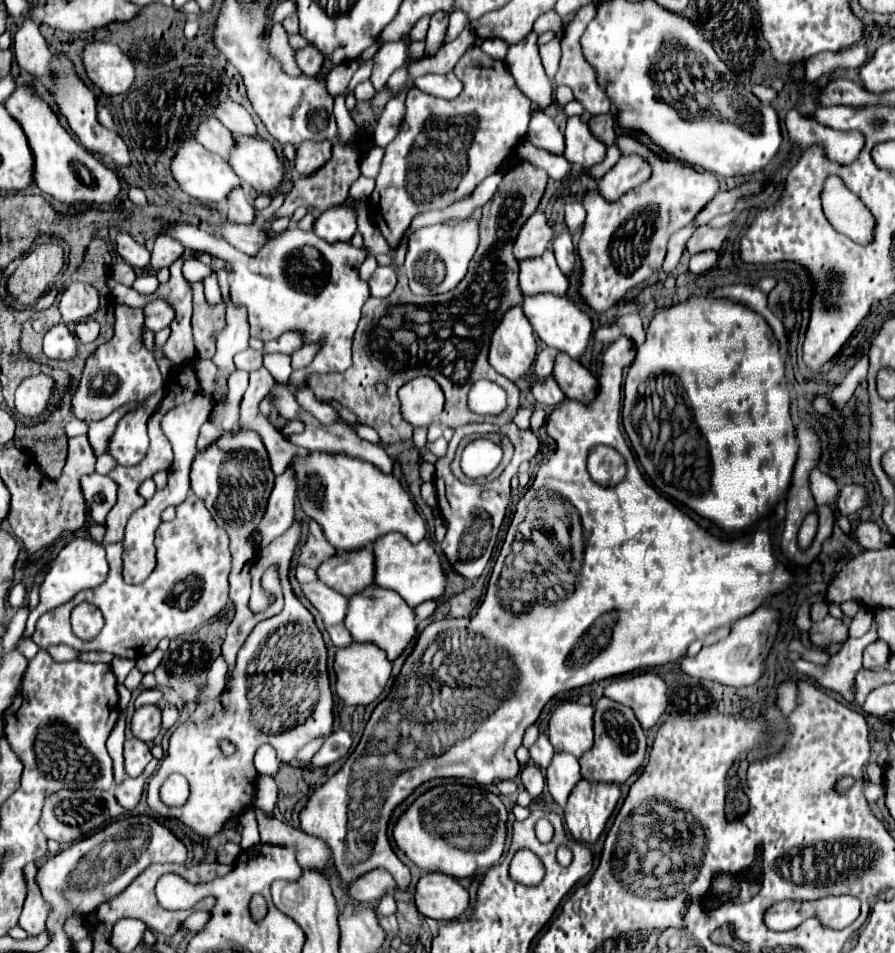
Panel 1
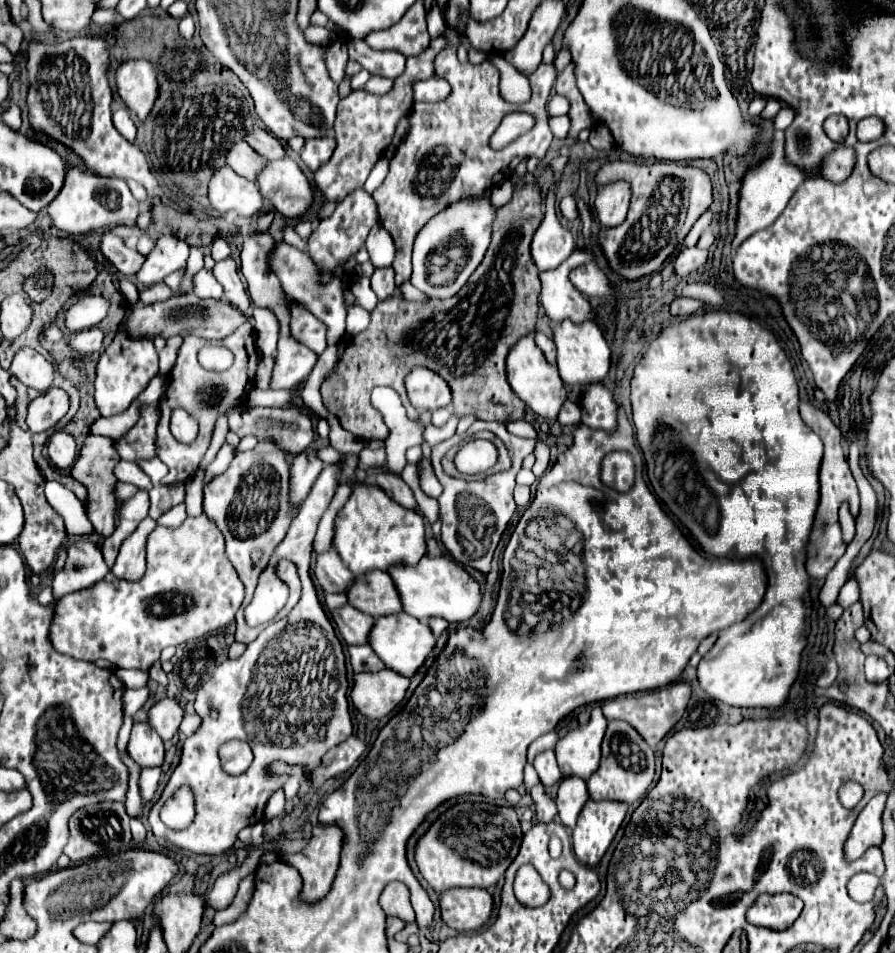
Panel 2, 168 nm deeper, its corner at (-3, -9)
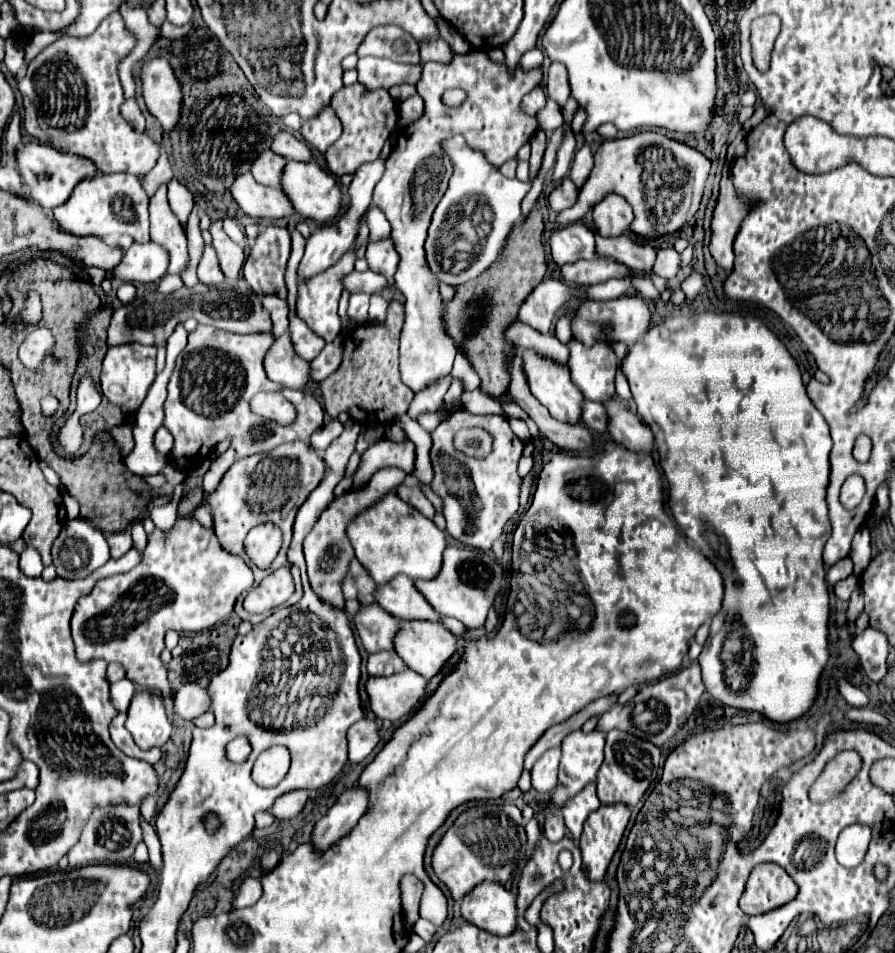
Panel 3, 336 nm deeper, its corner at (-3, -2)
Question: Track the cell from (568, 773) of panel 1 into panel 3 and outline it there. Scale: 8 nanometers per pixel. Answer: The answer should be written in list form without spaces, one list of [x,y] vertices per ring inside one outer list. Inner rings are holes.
[[[587,784],[577,796],[569,798],[569,802],[561,808],[561,814],[565,818],[565,826],[569,828],[571,836],[577,840],[583,828],[583,822],[591,810],[597,810],[601,806],[597,794],[595,794],[595,784]]]

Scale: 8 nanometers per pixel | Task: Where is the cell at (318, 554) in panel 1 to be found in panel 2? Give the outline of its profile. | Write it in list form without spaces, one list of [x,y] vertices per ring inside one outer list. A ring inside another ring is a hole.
[[[335,549],[321,553],[317,557],[315,583],[325,593],[347,593],[353,581],[355,581],[355,575],[345,567],[339,553],[335,553]]]

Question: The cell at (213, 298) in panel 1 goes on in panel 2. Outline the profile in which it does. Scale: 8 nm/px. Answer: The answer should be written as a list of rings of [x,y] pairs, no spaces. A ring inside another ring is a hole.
[[[201,269],[193,275],[193,293],[197,297],[213,297],[213,299],[221,299],[223,297],[223,287],[219,285],[219,281],[215,279],[215,275],[209,269]]]

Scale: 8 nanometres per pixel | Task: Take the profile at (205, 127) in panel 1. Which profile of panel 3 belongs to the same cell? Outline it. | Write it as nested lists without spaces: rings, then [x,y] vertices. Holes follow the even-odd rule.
[[[261,150],[257,154],[257,158],[251,162],[251,174],[259,184],[265,186],[275,186],[279,188],[279,174],[283,172],[287,160],[283,160],[283,156],[267,150]]]

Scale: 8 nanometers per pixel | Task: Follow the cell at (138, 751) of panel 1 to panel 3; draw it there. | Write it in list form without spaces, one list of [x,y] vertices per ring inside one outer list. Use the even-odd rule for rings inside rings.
[[[149,690],[137,692],[129,706],[127,730],[141,750],[163,748],[171,738],[171,722],[167,720],[163,700]]]

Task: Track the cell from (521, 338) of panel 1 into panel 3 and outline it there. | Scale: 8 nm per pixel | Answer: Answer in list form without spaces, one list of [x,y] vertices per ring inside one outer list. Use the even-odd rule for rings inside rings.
[[[531,348],[523,350],[521,358],[523,358],[523,372],[527,376],[527,384],[529,384],[531,394],[551,412],[551,416],[555,420],[569,422],[569,424],[579,424],[581,422],[579,410],[581,410],[581,404],[583,404],[583,394],[571,382],[567,366],[555,362],[553,358],[545,358],[543,354],[539,354],[537,350],[531,350]]]

